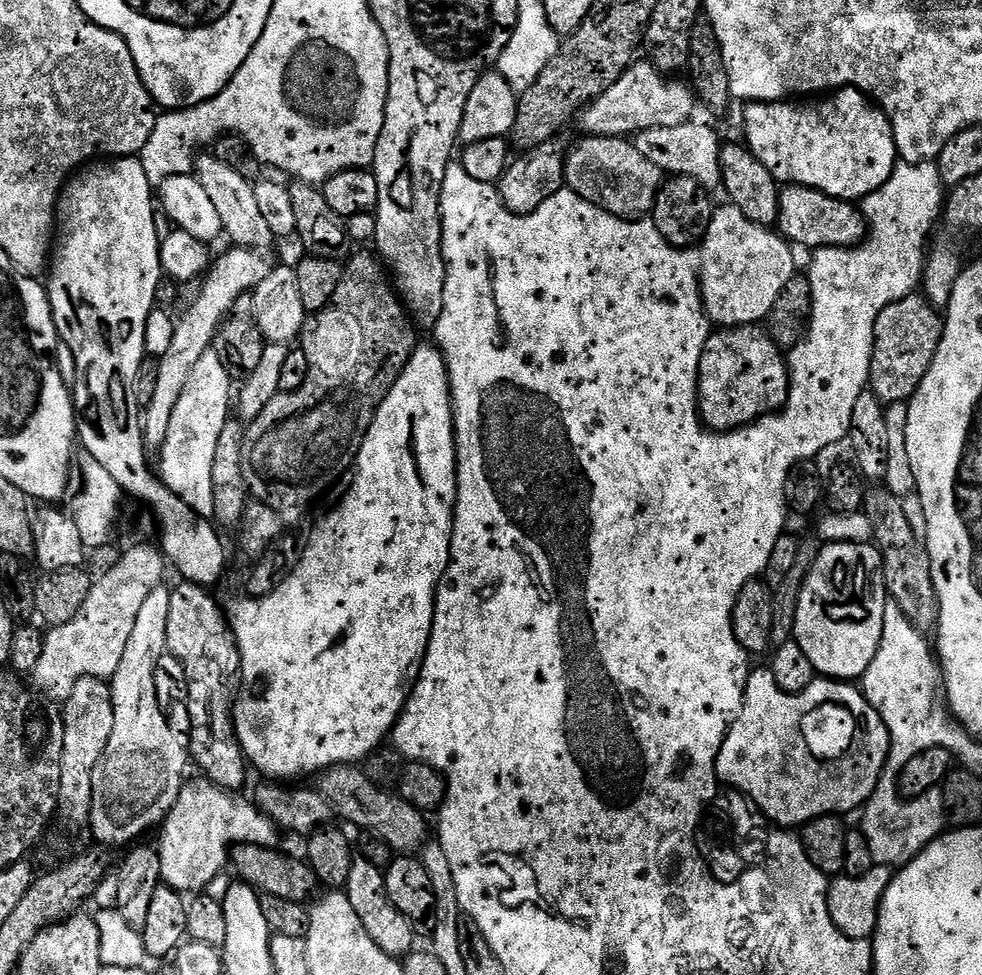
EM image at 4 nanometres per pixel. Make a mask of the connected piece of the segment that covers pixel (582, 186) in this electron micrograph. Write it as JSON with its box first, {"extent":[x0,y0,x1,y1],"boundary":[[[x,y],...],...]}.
{"extent":[564,136,666,218],"boundary":[[[588,136],[576,149],[567,153],[564,161],[564,183],[571,191],[576,192],[586,202],[598,206],[615,216],[625,218],[644,218],[649,215],[658,198],[658,190],[664,185],[666,174],[650,158],[636,149],[631,139],[622,136]]]}

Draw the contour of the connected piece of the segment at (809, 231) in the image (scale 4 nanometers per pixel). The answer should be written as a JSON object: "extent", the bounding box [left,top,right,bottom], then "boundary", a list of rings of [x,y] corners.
{"extent":[779,184,869,250],"boundary":[[[790,184],[780,189],[779,231],[793,245],[815,250],[817,248],[854,248],[864,243],[869,235],[868,221],[863,211],[851,200],[827,196],[816,188]]]}

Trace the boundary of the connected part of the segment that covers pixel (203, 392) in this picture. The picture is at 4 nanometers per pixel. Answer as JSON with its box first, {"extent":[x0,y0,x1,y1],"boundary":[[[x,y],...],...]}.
{"extent":[158,350,234,518],"boundary":[[[215,350],[202,354],[202,358],[198,358],[198,362],[194,362],[194,370],[190,370],[186,386],[180,392],[178,406],[174,406],[174,414],[170,414],[170,430],[166,430],[166,442],[158,449],[160,479],[175,496],[182,498],[182,502],[186,502],[186,506],[193,508],[200,516],[212,518],[216,515],[212,497],[214,449],[218,446],[218,434],[222,434],[222,426],[226,426],[226,422],[230,418],[230,405],[233,400],[234,381],[229,376],[226,366],[222,366],[222,358],[218,358]]]}

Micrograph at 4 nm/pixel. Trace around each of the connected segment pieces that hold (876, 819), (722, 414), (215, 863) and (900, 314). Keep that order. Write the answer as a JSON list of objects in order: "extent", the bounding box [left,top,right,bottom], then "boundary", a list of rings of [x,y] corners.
[{"extent":[862,774,946,866],"boundary":[[[891,774],[880,777],[874,794],[863,805],[863,812],[862,831],[866,842],[870,842],[870,854],[874,854],[877,866],[907,864],[946,828],[943,791],[927,792],[913,800],[906,800],[900,794],[897,777]]]},{"extent":[698,326,788,432],"boundary":[[[760,326],[720,328],[708,337],[700,359],[698,378],[698,407],[701,421],[711,431],[730,432],[754,424],[762,416],[775,414],[788,402],[788,361],[779,346],[768,338]]]},{"extent":[157,778,279,894],"boundary":[[[206,778],[199,779],[191,779],[180,789],[178,802],[161,825],[162,836],[157,847],[161,881],[181,894],[205,891],[206,886],[225,871],[231,848],[238,844],[279,847],[279,829],[259,808],[236,800],[238,798]]]},{"extent":[870,294,944,405],"boundary":[[[913,294],[895,300],[888,304],[886,310],[878,314],[878,322],[874,326],[874,350],[872,351],[872,374],[870,377],[870,390],[885,405],[903,404],[912,399],[912,396],[922,386],[922,378],[930,370],[934,362],[934,354],[938,354],[938,346],[944,337],[944,320],[941,313],[923,295]]]}]

